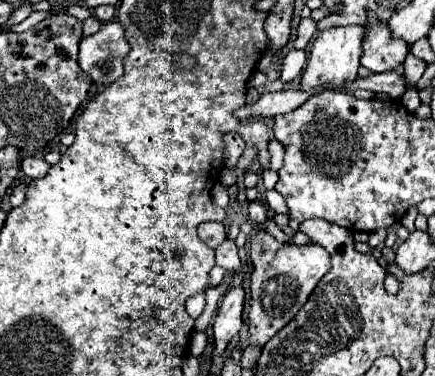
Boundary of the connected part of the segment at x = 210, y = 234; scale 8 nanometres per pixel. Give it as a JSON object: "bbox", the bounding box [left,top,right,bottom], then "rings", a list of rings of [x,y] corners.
{"bbox":[197,222,227,248],"rings":[[[203,222],[203,224],[199,224],[197,232],[199,232],[199,238],[201,238],[209,248],[217,248],[217,246],[227,238],[225,226],[223,226],[221,222]]]}

